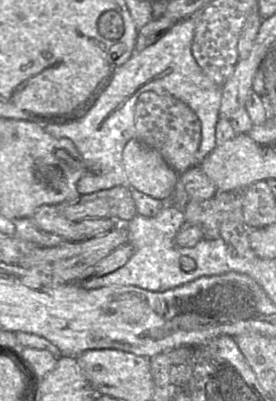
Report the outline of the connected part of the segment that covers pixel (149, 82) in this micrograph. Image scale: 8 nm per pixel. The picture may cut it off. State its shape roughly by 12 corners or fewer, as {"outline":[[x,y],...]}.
{"outline":[[193,16],[117,69],[82,118],[43,127],[72,141],[80,195],[126,185],[142,93],[174,97],[215,148],[222,86],[191,50]]}

